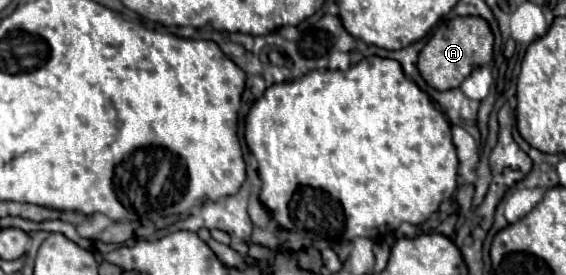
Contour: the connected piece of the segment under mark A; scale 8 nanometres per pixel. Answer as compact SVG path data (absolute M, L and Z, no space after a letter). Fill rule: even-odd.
M452 17L438 25L426 47L420 51L418 71L422 79L438 91L456 89L468 77L468 73L472 73L472 69L490 63L492 45L494 35L482 17Z

